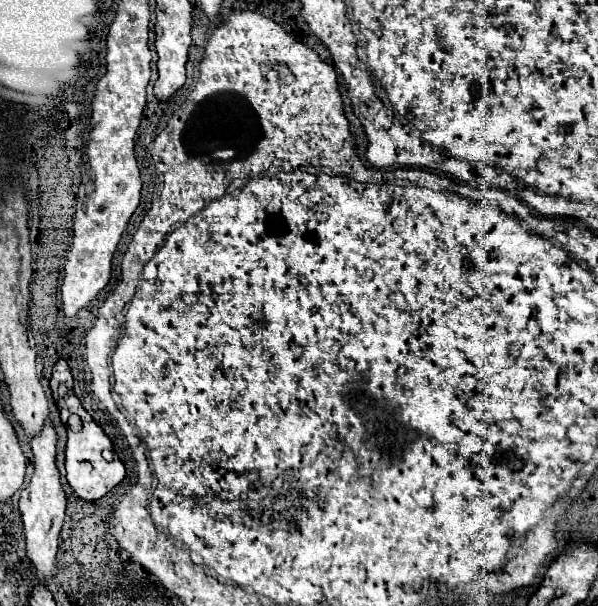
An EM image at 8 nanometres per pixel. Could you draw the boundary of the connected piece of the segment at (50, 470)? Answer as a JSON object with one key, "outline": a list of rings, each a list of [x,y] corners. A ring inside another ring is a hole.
{"outline":[[[47,417],[43,431],[31,439],[31,449],[33,449],[33,477],[27,485],[27,489],[21,491],[19,495],[19,511],[25,523],[25,539],[27,539],[27,555],[33,561],[37,569],[37,579],[45,581],[55,573],[55,555],[59,549],[59,531],[63,525],[65,517],[65,491],[59,481],[59,469],[55,465],[55,449],[57,449],[57,433]]]}

